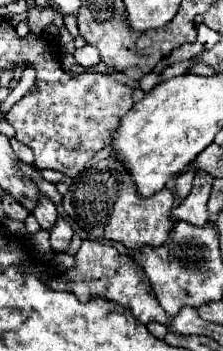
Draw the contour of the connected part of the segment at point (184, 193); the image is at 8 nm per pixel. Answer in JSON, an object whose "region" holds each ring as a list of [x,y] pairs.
{"region":[[[185,172],[183,176],[179,176],[177,178],[177,184],[175,184],[175,194],[177,194],[177,198],[179,200],[185,200],[187,196],[189,196],[189,192],[191,192],[191,186],[193,186],[193,172]]]}

